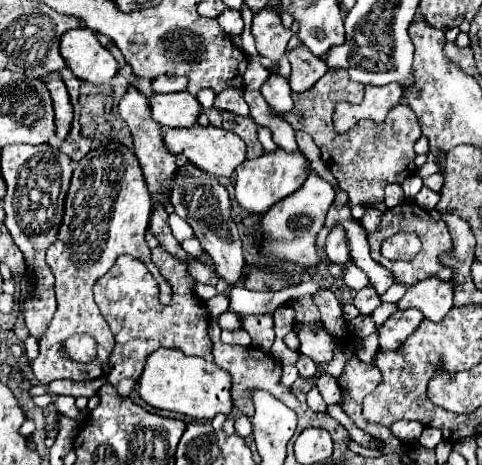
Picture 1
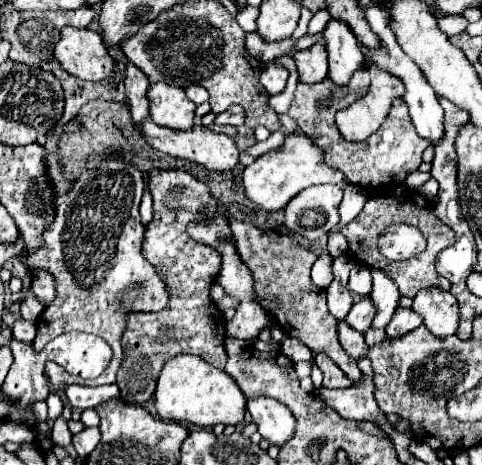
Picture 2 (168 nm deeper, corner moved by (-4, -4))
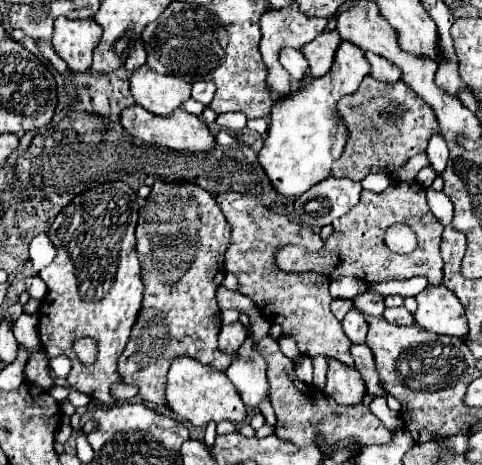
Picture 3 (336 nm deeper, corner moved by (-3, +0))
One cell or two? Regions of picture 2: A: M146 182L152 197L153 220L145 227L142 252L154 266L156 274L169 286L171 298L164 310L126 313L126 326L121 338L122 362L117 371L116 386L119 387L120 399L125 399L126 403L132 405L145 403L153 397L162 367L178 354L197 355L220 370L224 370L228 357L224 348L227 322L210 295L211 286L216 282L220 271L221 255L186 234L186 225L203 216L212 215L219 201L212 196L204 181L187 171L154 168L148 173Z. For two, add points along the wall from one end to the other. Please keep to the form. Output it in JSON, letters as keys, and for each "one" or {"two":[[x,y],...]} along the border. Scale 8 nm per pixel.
{"A":"one"}

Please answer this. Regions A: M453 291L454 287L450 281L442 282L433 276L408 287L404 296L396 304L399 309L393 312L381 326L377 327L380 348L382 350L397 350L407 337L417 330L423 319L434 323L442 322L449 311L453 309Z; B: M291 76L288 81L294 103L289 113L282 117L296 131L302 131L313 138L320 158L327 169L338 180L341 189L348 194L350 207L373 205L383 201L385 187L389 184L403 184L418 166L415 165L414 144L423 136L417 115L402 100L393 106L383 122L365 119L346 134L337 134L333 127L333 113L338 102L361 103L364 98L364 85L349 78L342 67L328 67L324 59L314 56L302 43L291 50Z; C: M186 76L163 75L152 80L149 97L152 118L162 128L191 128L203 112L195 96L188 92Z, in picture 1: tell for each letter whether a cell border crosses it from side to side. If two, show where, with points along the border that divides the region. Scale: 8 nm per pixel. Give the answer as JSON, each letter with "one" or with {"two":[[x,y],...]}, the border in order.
{"A":{"two":[[399,309],[415,307],[424,318]]},"B":{"two":[[329,67],[309,89],[292,92]]},"C":{"two":[[187,91],[151,92],[148,95]]}}

